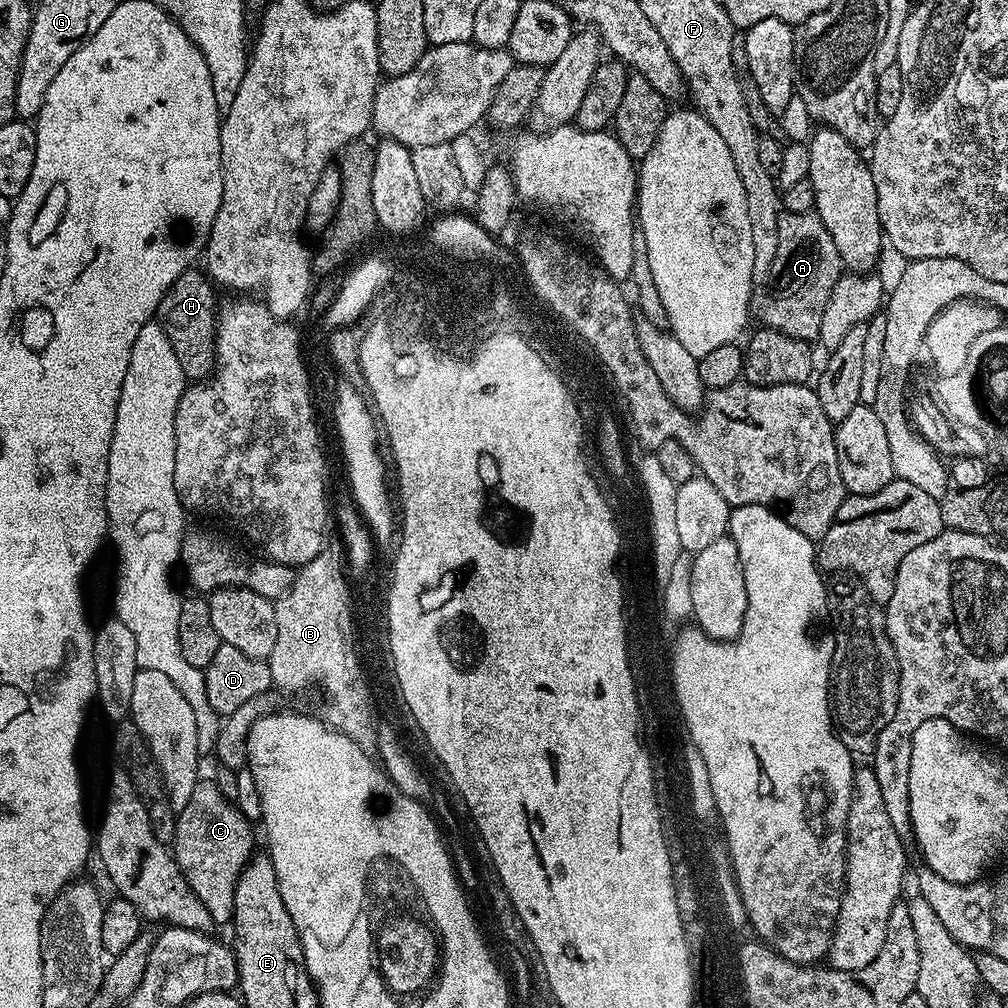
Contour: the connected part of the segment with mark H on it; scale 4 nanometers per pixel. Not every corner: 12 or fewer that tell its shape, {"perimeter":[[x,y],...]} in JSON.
{"perimeter":[[193,266],[158,313],[185,377],[216,366],[217,289]]}

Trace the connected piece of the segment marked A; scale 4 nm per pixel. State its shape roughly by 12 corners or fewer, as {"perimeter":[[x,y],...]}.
{"perimeter":[[781,211],[759,323],[815,341],[842,261],[815,211]]}

